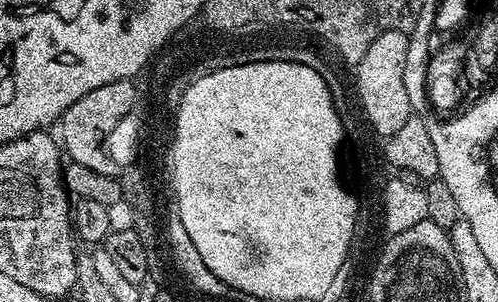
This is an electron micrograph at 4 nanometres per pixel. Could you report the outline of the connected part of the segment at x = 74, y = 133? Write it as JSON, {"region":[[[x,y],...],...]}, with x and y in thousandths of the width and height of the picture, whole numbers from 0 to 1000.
{"region":[[[245,258],[227,278],[203,278],[203,291],[187,291],[187,305],[171,305],[155,344],[147,344],[114,407],[116,467],[122,497],[141,533],[171,543],[171,556],[187,556],[187,570],[203,570],[211,583],[235,589],[239,566],[213,503],[219,437],[241,407],[243,391],[267,358],[269,311],[275,285],[269,268]]]}

